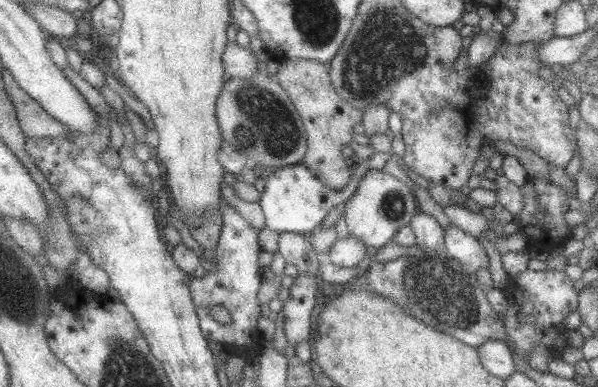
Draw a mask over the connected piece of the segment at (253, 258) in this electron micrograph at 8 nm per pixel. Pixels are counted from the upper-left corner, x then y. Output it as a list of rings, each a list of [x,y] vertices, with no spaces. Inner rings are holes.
[[[225,203],[222,213],[224,224],[219,245],[215,249],[217,269],[214,274],[207,273],[204,278],[195,277],[192,284],[192,295],[197,304],[206,337],[211,341],[224,342],[237,355],[245,359],[254,359],[262,356],[264,335],[258,328],[258,322],[262,318],[263,300],[260,298],[260,290],[264,285],[264,267],[260,264],[262,244],[260,244],[260,229],[254,228],[250,222],[240,214],[238,208]],[[223,305],[232,314],[233,326],[219,324],[210,314],[210,306]]]

